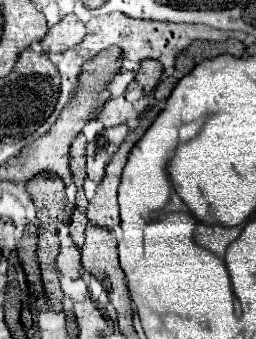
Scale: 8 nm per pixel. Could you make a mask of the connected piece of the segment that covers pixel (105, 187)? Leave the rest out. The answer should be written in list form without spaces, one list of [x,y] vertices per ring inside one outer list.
[[[151,108],[147,110],[141,118],[139,118],[139,126],[129,132],[129,136],[125,138],[125,142],[121,144],[121,148],[115,152],[113,160],[107,166],[107,172],[101,180],[101,184],[97,186],[95,196],[89,200],[87,206],[87,218],[91,224],[95,226],[105,226],[105,228],[113,228],[119,224],[119,206],[117,206],[117,186],[121,180],[121,172],[127,164],[127,156],[131,152],[131,148],[139,142],[139,138],[145,134],[145,130],[153,124],[153,120],[157,118],[159,110]]]

